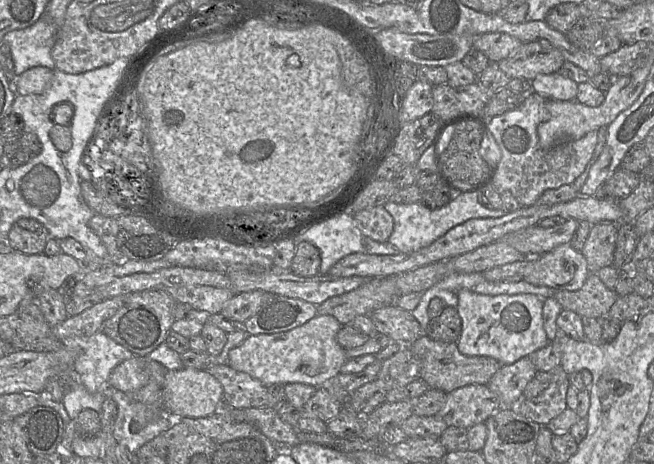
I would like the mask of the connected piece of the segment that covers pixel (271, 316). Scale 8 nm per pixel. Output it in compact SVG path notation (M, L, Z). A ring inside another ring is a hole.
M273 296L255 315L244 322L249 335L286 332L317 316L313 303L286 296Z

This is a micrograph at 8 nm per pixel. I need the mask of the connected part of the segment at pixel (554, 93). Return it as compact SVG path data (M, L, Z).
M558 72L537 75L531 81L531 84L534 92L546 99L573 101L576 99L578 92L578 84Z

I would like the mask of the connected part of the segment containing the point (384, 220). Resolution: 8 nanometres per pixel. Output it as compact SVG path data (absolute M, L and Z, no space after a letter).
M376 206L352 216L360 232L377 242L387 242L393 231L393 218L383 206Z

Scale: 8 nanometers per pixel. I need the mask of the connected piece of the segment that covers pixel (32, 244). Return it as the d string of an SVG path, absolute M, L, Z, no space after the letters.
M33 218L18 219L8 234L11 248L24 254L43 253L49 238L48 229Z

